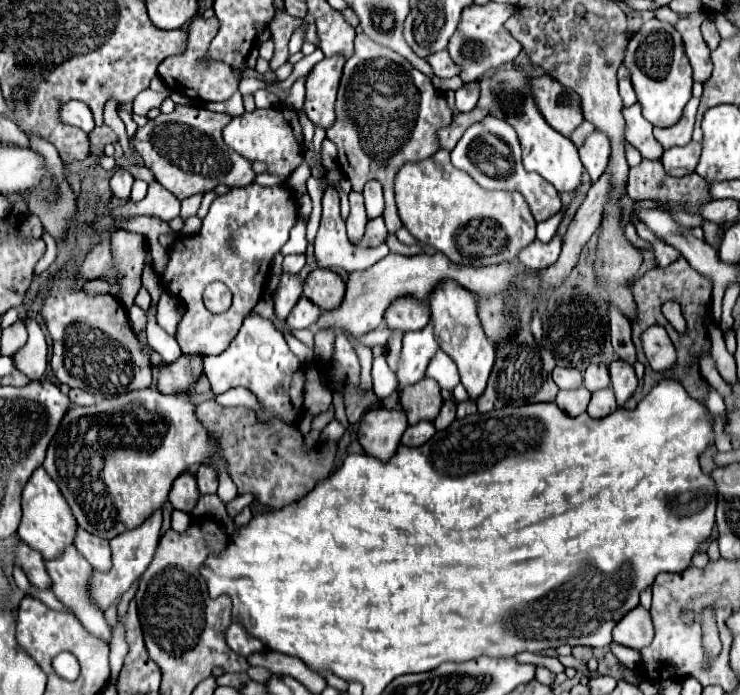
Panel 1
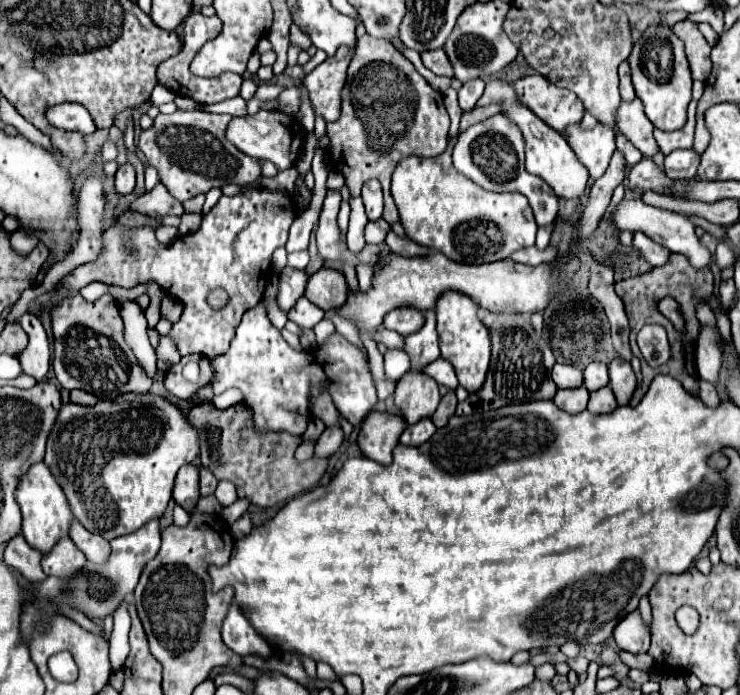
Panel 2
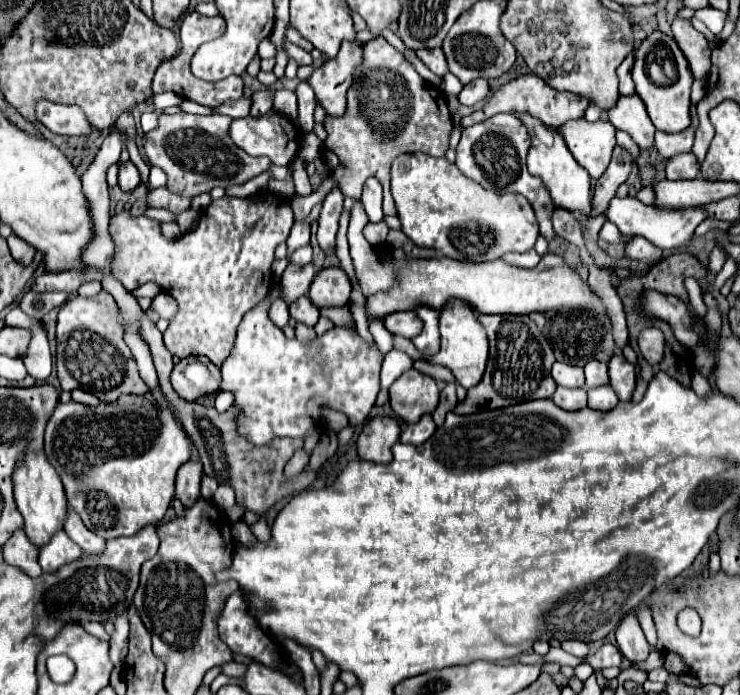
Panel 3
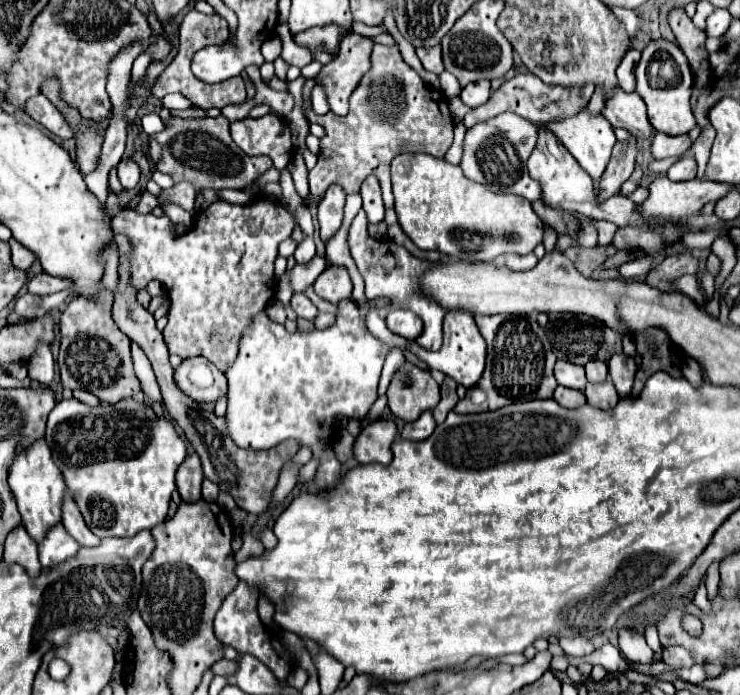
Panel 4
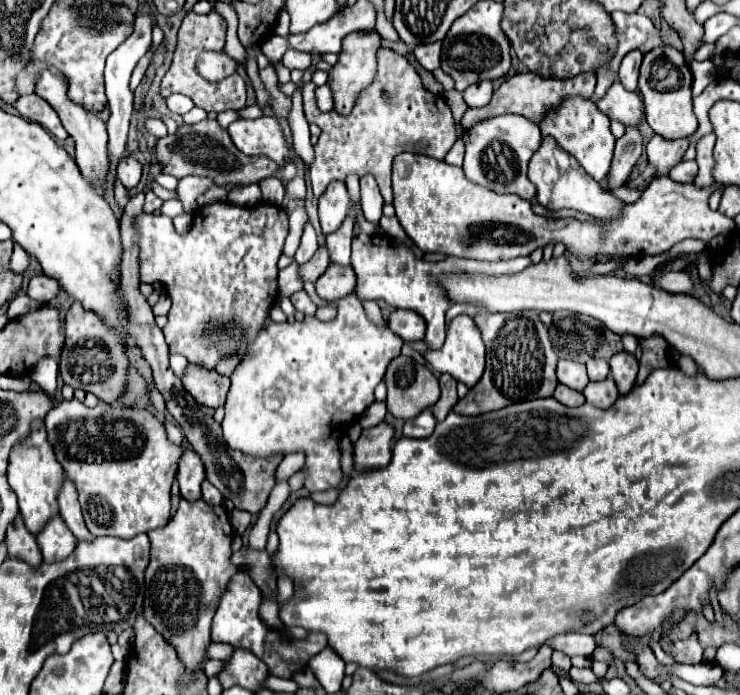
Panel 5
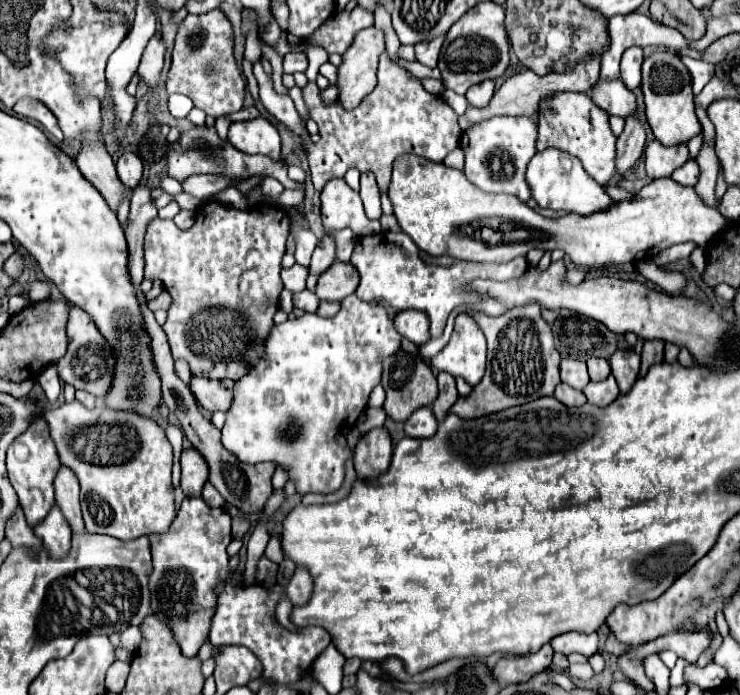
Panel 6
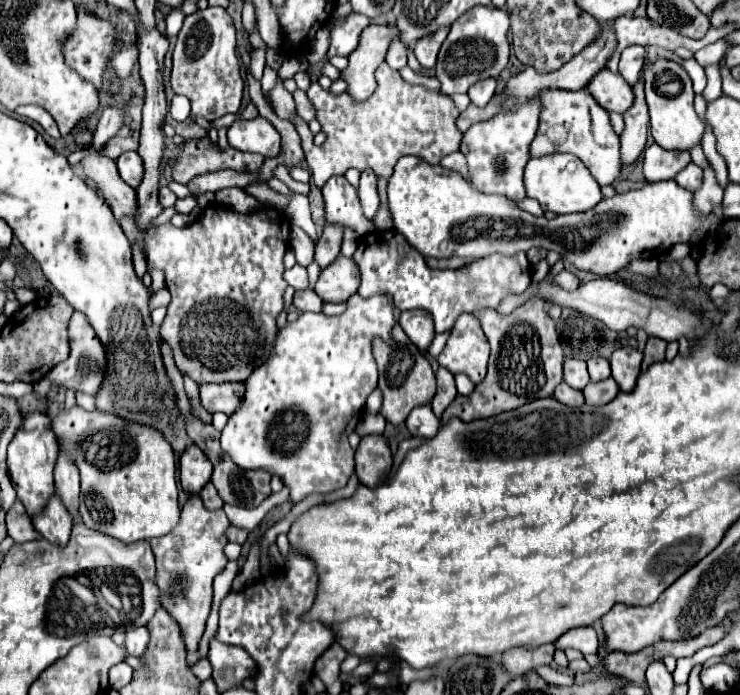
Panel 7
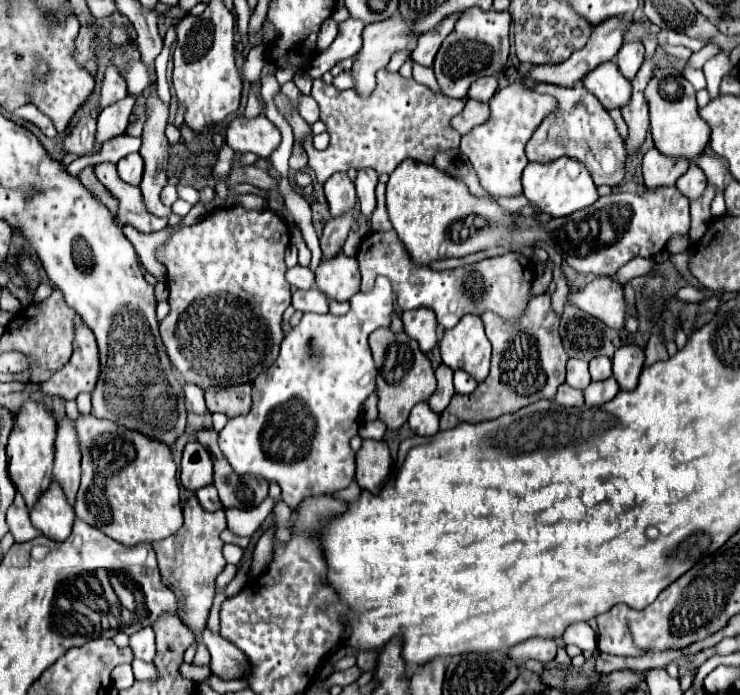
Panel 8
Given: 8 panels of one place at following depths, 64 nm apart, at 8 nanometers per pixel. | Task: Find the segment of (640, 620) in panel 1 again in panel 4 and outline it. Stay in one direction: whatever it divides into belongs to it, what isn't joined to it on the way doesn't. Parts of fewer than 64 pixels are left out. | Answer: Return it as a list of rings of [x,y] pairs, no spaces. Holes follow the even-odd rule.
[[[622,628],[618,632],[618,648],[630,662],[646,662],[646,664],[652,662],[654,652],[646,644],[644,636],[640,632],[636,632],[634,628]]]

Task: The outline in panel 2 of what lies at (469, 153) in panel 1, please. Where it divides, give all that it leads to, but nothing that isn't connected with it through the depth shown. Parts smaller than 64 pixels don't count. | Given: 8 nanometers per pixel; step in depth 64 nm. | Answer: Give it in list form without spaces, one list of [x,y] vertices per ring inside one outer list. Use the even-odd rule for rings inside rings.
[[[502,114],[490,116],[488,120],[470,126],[458,136],[458,142],[452,152],[452,162],[470,180],[474,180],[484,190],[494,192],[520,192],[528,198],[538,226],[548,226],[558,216],[558,196],[554,190],[538,176],[528,174],[524,168],[524,140],[520,130],[512,120]]]

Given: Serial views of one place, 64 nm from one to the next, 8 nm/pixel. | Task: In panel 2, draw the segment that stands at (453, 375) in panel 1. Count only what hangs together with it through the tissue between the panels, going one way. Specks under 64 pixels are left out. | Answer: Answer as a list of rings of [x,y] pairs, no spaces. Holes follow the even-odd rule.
[[[442,356],[436,358],[432,364],[428,364],[428,366],[424,368],[424,372],[426,372],[428,376],[432,376],[440,386],[446,386],[446,388],[450,388],[450,390],[454,390],[454,388],[458,386],[458,378],[456,378],[456,374],[454,374],[454,366],[452,366],[448,360],[444,360]]]

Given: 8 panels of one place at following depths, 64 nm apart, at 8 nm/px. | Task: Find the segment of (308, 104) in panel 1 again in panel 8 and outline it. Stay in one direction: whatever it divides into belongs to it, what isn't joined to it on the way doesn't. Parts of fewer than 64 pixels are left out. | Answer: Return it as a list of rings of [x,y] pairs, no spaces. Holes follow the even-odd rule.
[[[394,16],[376,24],[366,24],[362,32],[364,44],[354,56],[352,64],[354,90],[360,96],[370,96],[374,88],[374,74],[380,68],[386,68],[394,52],[408,48],[408,42],[412,38],[414,36],[410,32],[410,26],[402,16]]]

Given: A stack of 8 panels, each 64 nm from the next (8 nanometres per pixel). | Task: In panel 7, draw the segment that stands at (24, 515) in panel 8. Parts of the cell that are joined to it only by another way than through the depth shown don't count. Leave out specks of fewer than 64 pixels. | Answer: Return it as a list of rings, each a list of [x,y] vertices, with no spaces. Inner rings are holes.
[[[16,500],[16,504],[8,510],[6,514],[6,528],[8,528],[8,536],[16,542],[30,542],[30,540],[40,540],[42,536],[32,528],[30,516],[26,514],[24,506],[20,500]]]

